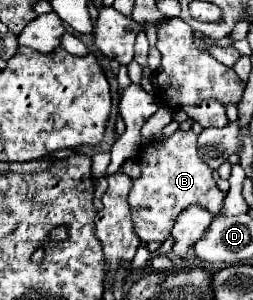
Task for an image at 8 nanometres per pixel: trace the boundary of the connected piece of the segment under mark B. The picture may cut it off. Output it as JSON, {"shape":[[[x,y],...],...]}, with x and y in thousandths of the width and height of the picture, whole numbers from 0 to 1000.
{"shape":[[[696,433],[672,460],[648,460],[648,467],[601,467],[601,473],[577,473],[545,493],[545,547],[553,547],[553,593],[530,600],[522,613],[522,633],[506,647],[506,680],[514,680],[514,707],[522,707],[522,733],[530,733],[530,773],[545,780],[553,800],[569,807],[648,807],[664,787],[672,787],[672,760],[688,753],[688,733],[696,720],[751,680],[783,680],[798,693],[814,693],[822,707],[838,713],[862,713],[877,700],[877,680],[885,680],[885,660],[893,660],[893,640],[877,640],[846,593],[838,593],[838,560],[822,560],[791,520],[783,520],[783,500],[775,500],[775,447],[759,433],[743,440],[719,440],[719,433]]]}

